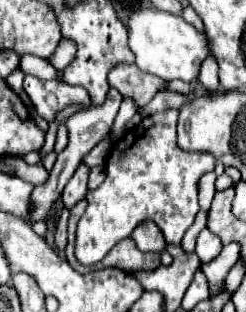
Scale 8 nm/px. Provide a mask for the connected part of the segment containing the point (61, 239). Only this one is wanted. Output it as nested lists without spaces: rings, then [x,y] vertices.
[[[63,208],[59,222],[57,222],[57,232],[55,232],[55,246],[57,250],[63,250],[67,246],[67,218],[69,218],[69,210]]]

